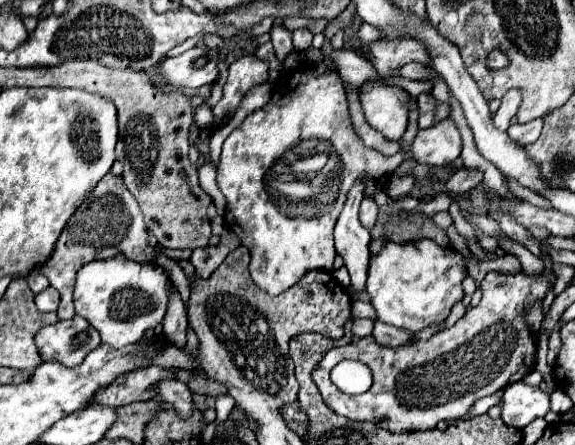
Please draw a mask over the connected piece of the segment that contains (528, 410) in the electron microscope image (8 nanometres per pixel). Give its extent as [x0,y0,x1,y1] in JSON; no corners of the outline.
[501,383,549,429]

